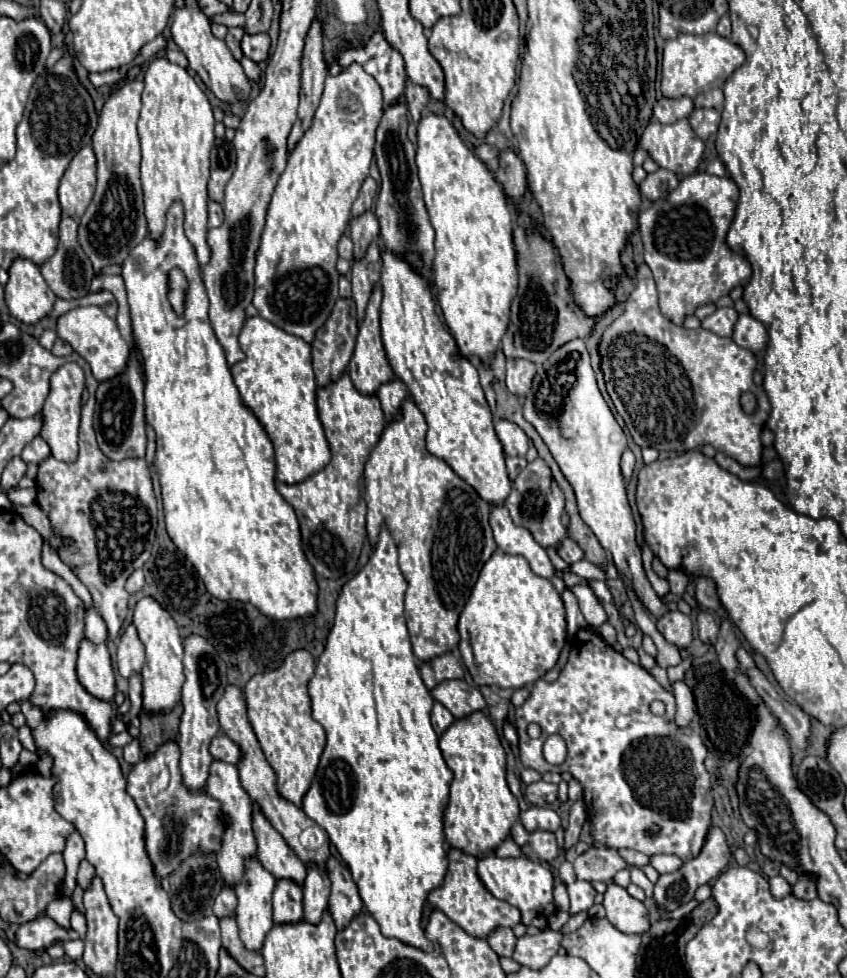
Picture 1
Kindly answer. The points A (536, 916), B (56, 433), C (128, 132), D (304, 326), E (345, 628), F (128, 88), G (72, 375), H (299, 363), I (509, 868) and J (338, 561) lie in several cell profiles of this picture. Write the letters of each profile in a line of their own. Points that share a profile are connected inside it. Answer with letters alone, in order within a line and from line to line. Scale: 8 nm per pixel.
A I
B G
C F
D
E
H
J

